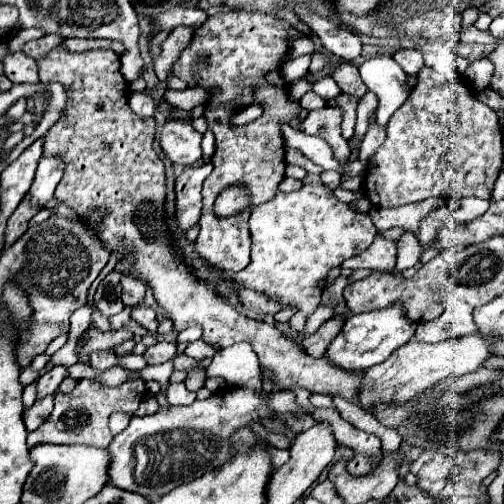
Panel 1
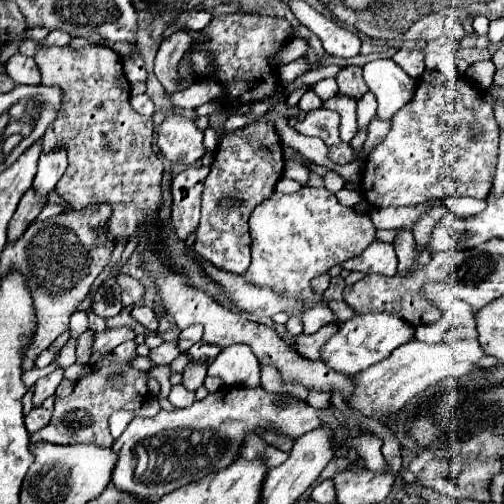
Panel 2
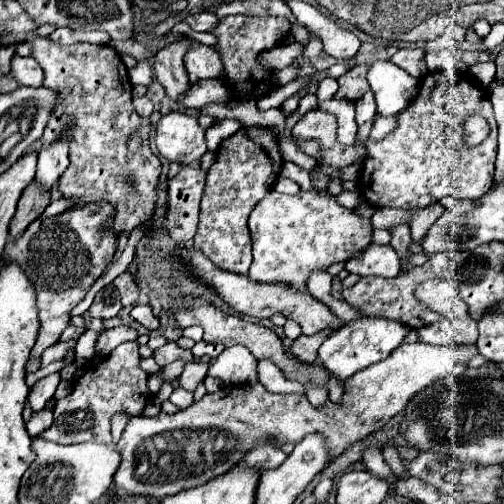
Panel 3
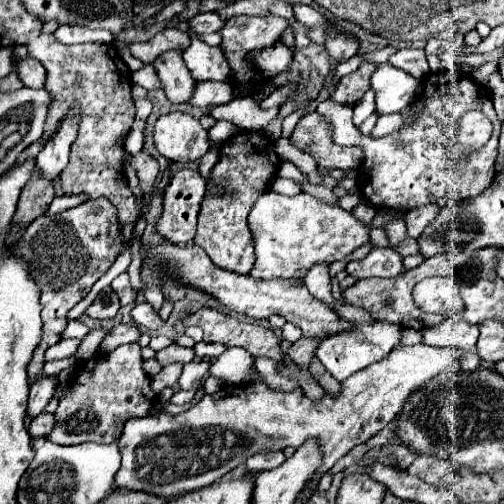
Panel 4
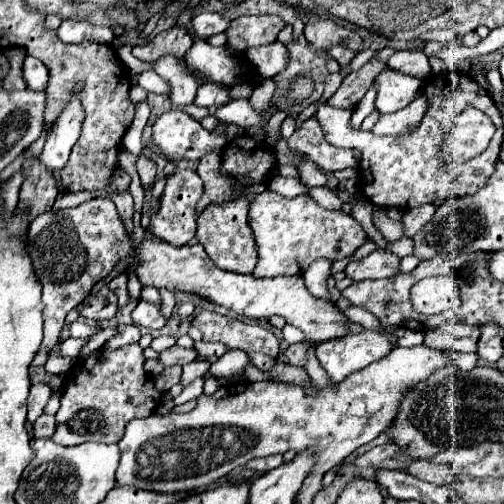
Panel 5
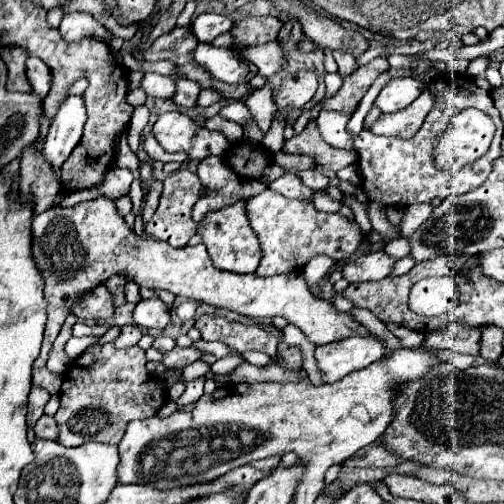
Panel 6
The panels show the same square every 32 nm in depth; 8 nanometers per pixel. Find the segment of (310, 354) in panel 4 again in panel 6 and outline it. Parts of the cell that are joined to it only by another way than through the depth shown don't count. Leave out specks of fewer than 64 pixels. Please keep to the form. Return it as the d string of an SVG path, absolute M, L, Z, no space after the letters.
M290 346L282 352L282 360L280 364L284 364L286 368L302 368L302 350L298 346Z

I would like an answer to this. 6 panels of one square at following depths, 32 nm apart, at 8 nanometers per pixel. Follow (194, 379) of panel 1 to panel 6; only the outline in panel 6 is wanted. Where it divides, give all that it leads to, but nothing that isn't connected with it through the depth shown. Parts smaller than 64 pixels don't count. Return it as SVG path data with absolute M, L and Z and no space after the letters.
M196 360L196 362L192 362L192 364L188 364L188 366L184 366L184 368L182 368L182 382L184 382L184 384L188 384L188 382L192 382L192 380L200 378L200 376L206 376L206 372L208 372L208 370L210 370L210 366L208 366L206 362Z

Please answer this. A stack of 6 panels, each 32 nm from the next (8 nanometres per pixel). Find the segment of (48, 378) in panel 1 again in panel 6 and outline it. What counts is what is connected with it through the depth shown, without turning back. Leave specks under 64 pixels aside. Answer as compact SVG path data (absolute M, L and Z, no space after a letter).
M34 386L34 388L30 390L30 396L28 396L28 416L26 416L26 422L28 422L30 428L32 428L32 424L42 416L48 398L50 398L50 394L48 394L44 388Z

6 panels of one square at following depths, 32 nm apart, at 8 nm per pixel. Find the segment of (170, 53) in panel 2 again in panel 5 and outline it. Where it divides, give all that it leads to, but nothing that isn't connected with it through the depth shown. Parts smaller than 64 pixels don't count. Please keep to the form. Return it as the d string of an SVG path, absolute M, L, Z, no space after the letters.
M162 56L156 60L156 64L144 64L144 62L136 62L138 70L144 70L144 68L152 68L158 72L158 76L162 76L168 86L170 86L170 92L168 92L168 98L172 104L176 106L186 106L186 104L192 104L194 96L196 96L196 90L198 90L198 80L194 76L190 76L188 68L184 62L180 62L180 58L176 56Z

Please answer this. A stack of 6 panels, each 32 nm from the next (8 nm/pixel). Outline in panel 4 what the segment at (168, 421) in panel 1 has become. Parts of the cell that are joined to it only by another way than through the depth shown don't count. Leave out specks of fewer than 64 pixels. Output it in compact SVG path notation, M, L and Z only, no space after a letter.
M428 344L398 346L388 354L388 358L370 364L344 380L338 398L326 394L318 404L302 390L274 392L256 380L248 384L224 384L218 392L204 394L204 398L190 410L176 416L160 412L156 416L132 418L126 422L118 440L122 466L114 478L116 488L122 492L146 492L170 498L220 480L260 450L284 450L286 446L298 448L310 436L322 440L324 452L324 462L320 472L310 480L312 484L348 450L372 438L396 414L400 414L412 392L446 370L462 370L460 356L464 354L466 352L462 350L436 348Z

